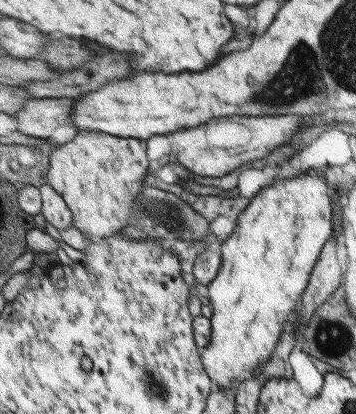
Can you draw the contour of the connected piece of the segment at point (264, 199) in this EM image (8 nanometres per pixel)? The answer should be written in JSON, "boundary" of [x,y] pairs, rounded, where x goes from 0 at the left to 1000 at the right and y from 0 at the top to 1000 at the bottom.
{"boundary":[[[857,415],[831,423],[831,428],[772,430],[761,444],[742,452],[719,473],[702,478],[697,495],[685,500],[683,510],[671,512],[663,527],[666,543],[652,558],[652,565],[646,565],[635,580],[624,580],[610,594],[621,614],[621,635],[607,657],[607,669],[581,686],[584,725],[596,742],[596,756],[587,768],[593,809],[584,831],[562,843],[565,872],[570,874],[573,889],[584,896],[601,932],[610,932],[610,937],[652,937],[663,944],[671,925],[683,923],[680,903],[722,899],[764,860],[767,845],[787,821],[789,804],[809,780],[809,763],[826,751],[826,734],[831,734],[837,715],[854,705],[865,686],[876,645],[885,640],[899,604],[904,604],[904,594],[910,594],[916,580],[927,575],[927,565],[933,565],[933,536],[927,536],[927,527],[933,527],[933,507],[927,507],[927,483],[921,483],[921,473],[916,473],[916,449],[910,449],[910,440],[904,440],[888,420]]]}

